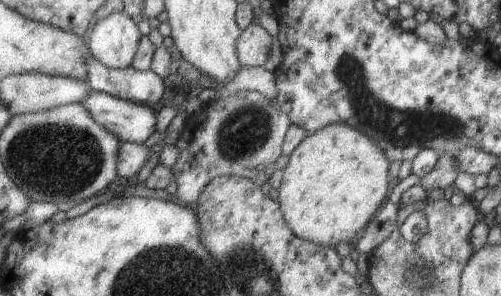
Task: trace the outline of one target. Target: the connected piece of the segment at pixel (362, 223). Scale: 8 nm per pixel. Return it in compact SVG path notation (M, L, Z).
M343 122L329 124L305 139L288 155L278 187L278 202L289 229L301 239L322 246L356 240L387 199L392 182L387 174L390 162L384 153L363 132Z

